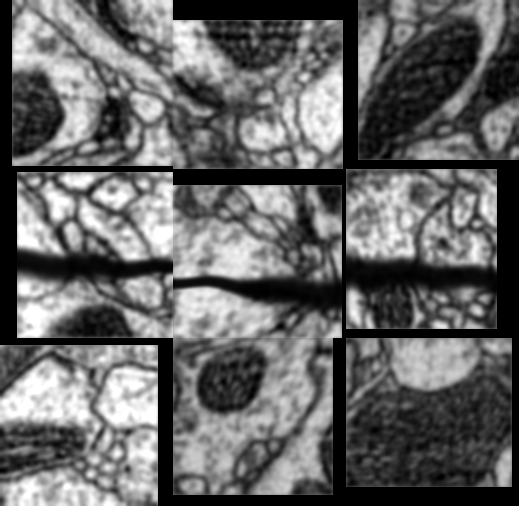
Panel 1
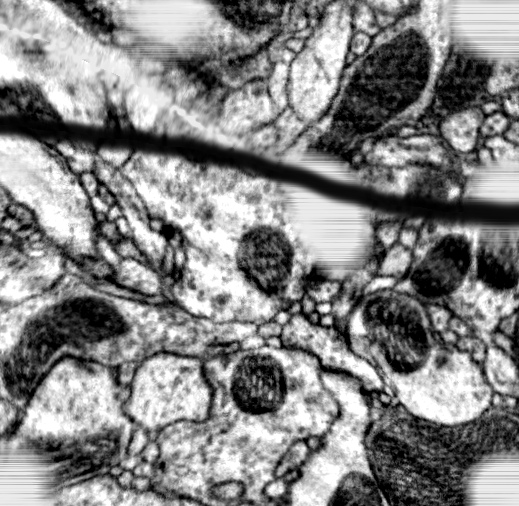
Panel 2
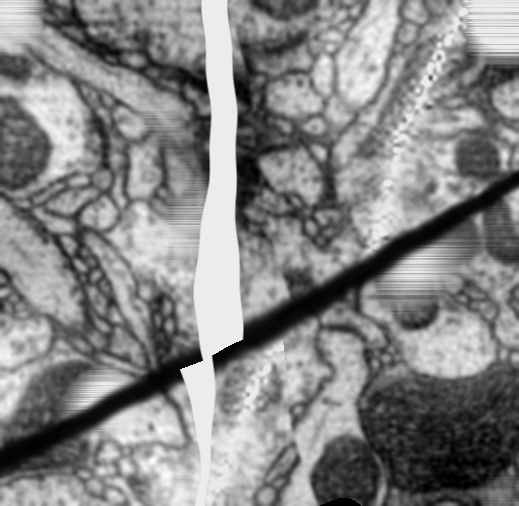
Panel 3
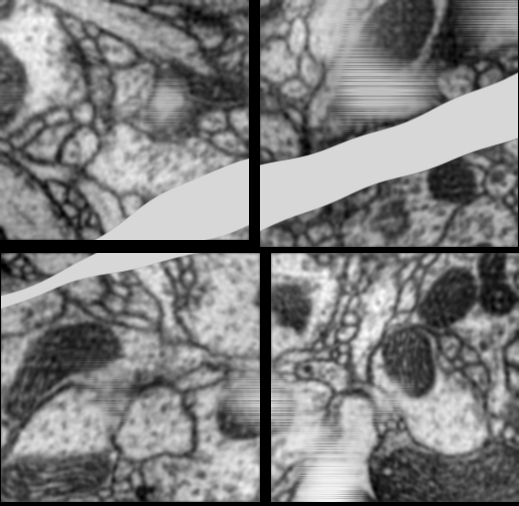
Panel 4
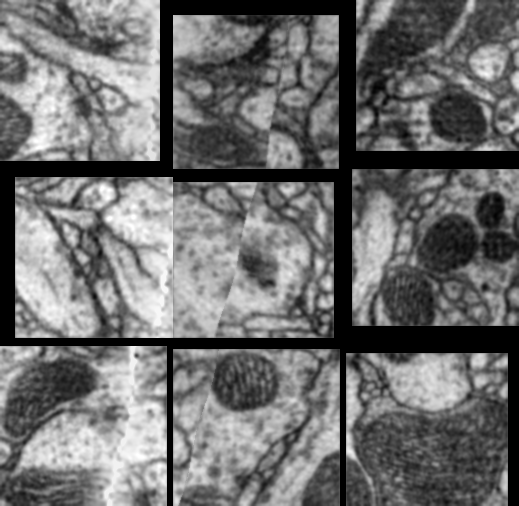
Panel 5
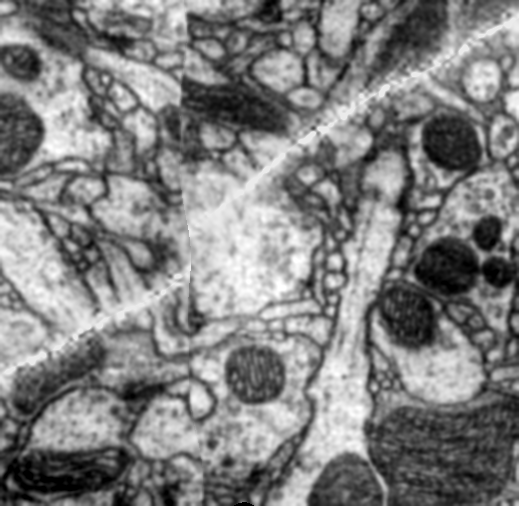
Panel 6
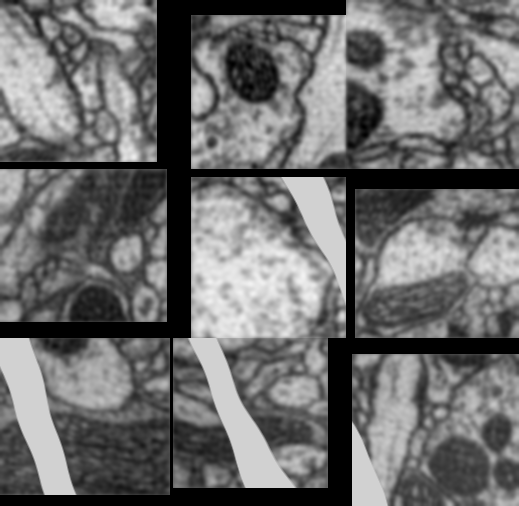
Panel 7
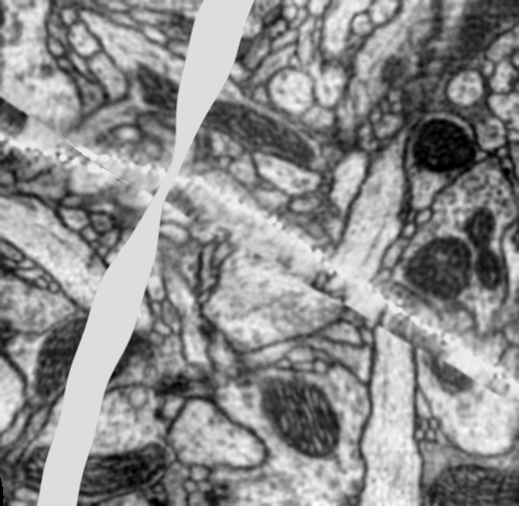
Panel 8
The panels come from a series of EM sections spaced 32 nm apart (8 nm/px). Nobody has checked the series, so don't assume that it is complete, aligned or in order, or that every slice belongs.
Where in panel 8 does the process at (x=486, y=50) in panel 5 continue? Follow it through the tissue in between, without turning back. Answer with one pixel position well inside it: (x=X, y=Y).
(x=466, y=89)

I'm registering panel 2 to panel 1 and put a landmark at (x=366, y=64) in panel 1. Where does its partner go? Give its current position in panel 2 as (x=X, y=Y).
(x=334, y=67)

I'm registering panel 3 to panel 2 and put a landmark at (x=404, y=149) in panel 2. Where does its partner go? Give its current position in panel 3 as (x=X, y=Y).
(x=454, y=121)

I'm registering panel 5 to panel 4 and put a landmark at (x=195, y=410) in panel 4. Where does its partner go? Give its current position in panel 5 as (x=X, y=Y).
(x=182, y=421)

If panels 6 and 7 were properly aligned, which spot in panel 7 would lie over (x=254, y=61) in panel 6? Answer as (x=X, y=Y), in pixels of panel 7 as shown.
(x=264, y=387)

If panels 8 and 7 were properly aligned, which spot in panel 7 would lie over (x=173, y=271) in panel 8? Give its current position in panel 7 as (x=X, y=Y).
(x=116, y=78)

